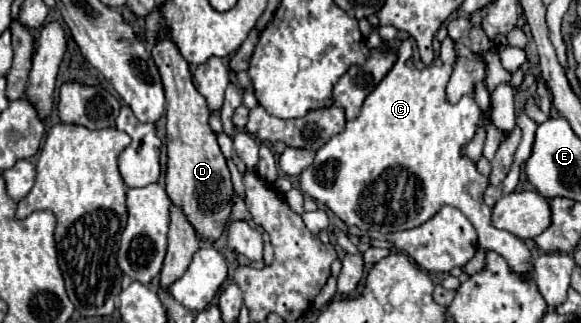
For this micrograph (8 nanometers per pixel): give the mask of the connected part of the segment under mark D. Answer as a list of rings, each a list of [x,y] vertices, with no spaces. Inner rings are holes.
[[[162,35],[158,45],[154,45],[152,49],[152,57],[160,69],[166,93],[166,195],[172,205],[184,211],[192,227],[196,227],[198,239],[214,243],[216,239],[220,239],[232,213],[234,189],[226,157],[222,155],[216,135],[208,125],[208,103],[194,87],[188,63],[184,61],[176,45]]]

